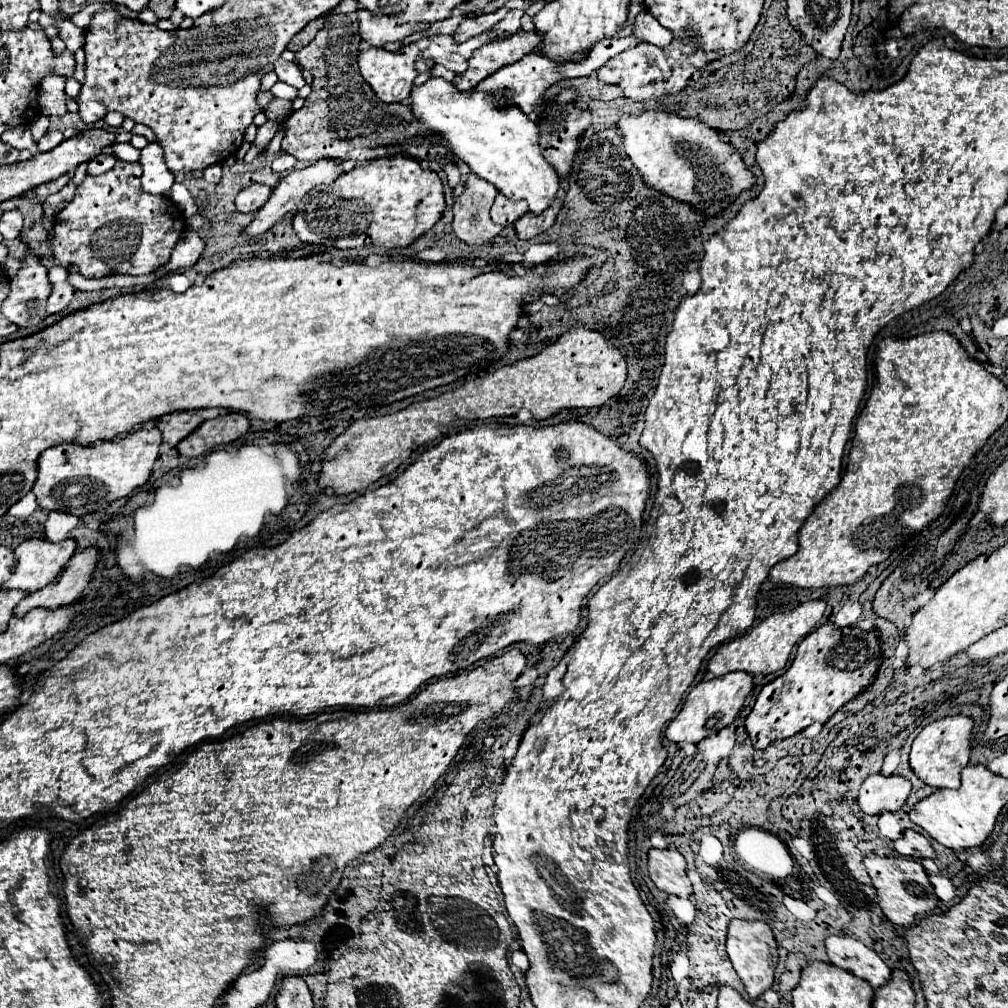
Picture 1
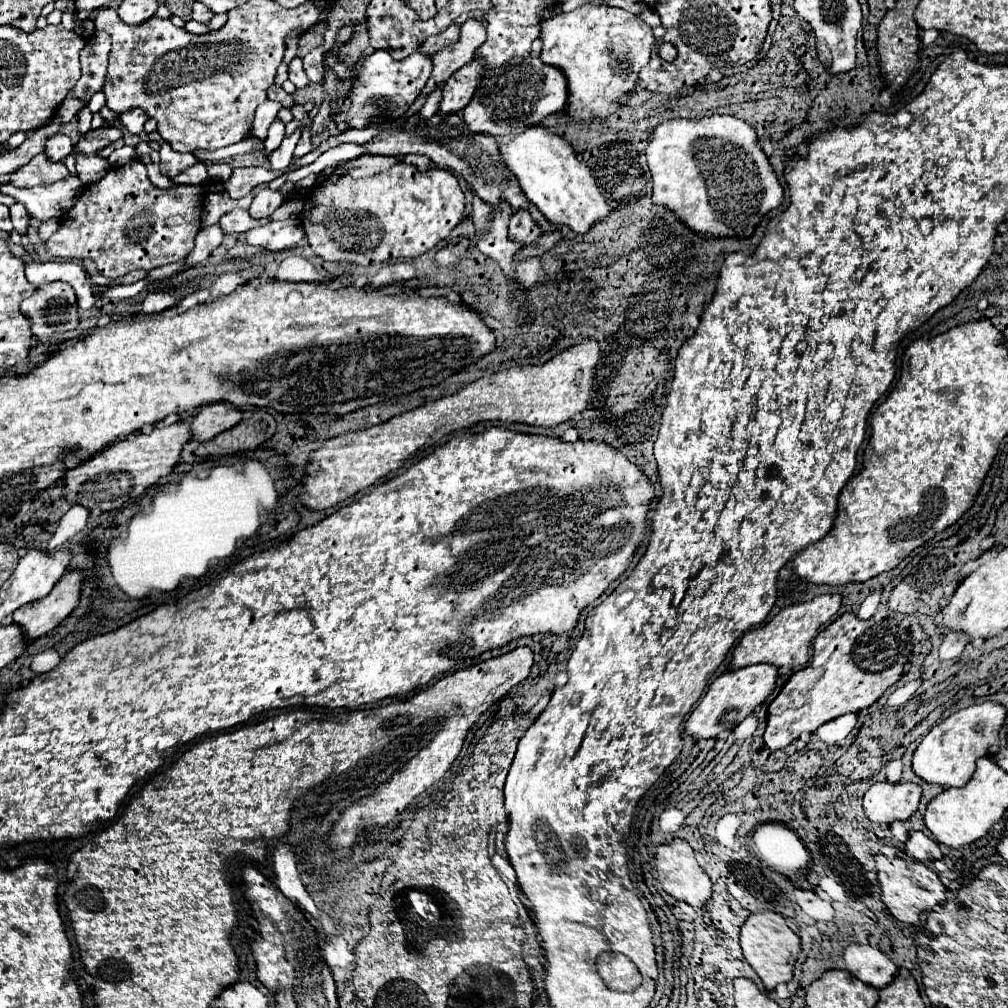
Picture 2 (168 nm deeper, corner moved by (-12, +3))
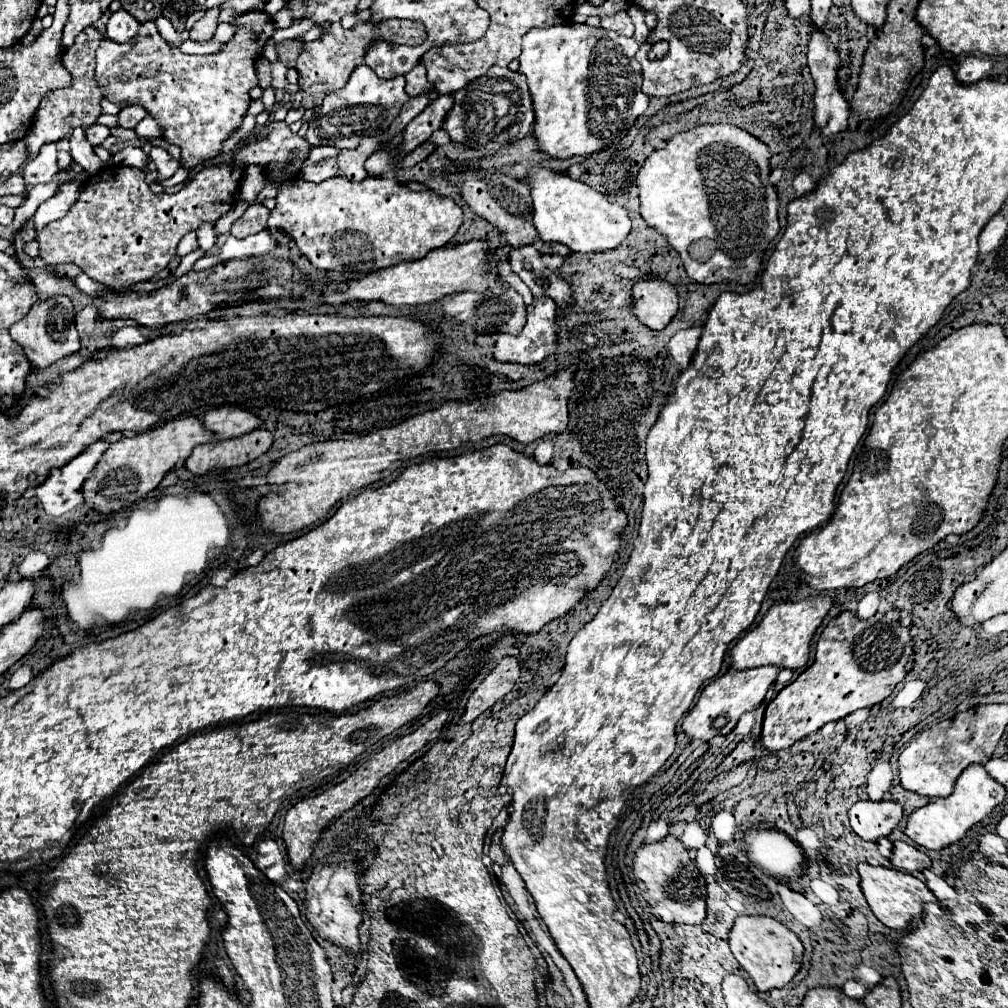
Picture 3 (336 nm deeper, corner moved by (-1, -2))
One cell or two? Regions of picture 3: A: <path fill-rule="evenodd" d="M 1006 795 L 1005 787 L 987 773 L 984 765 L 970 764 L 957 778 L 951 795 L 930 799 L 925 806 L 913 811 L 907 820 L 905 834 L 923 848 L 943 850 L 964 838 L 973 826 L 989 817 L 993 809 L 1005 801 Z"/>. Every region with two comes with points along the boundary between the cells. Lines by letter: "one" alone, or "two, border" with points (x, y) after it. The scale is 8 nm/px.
A: one

